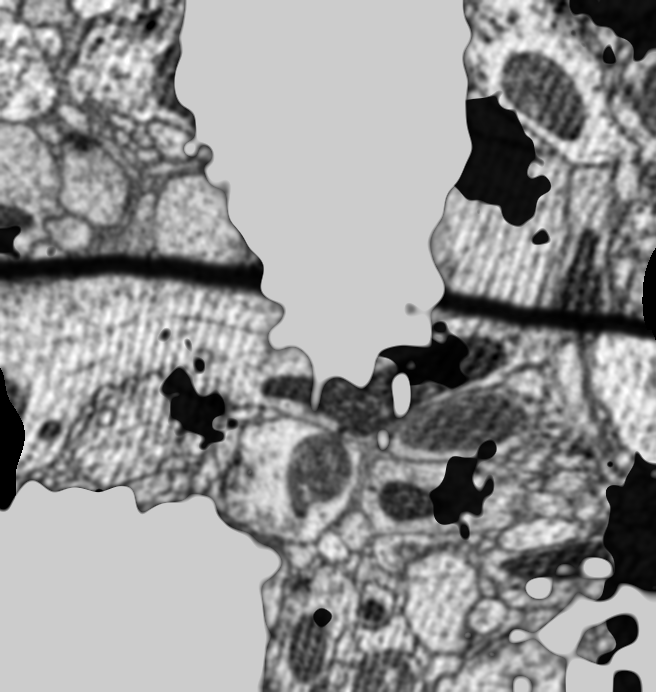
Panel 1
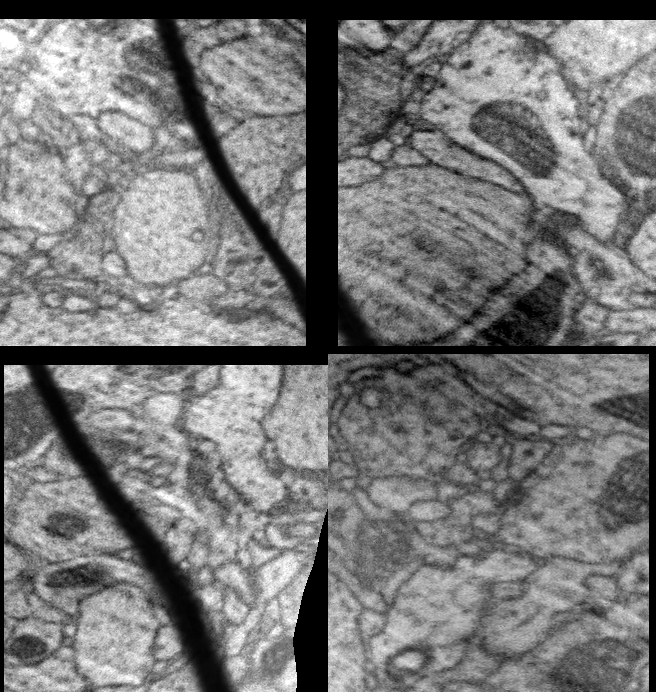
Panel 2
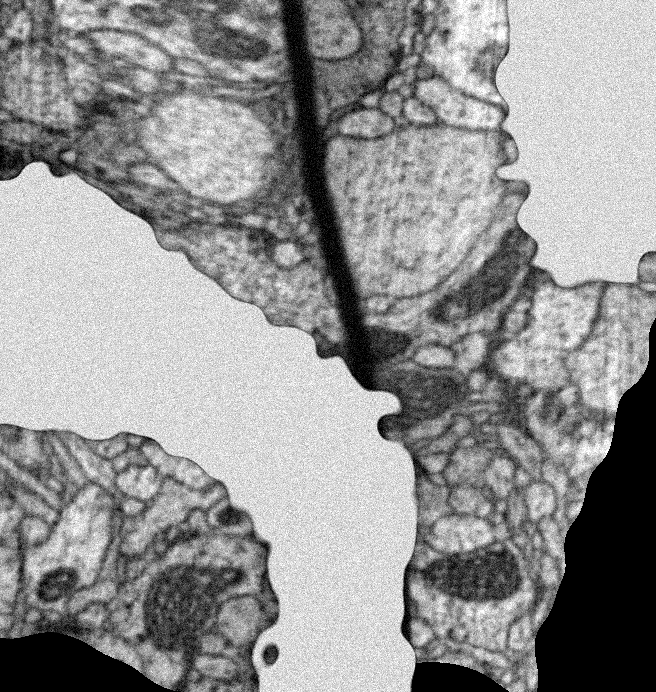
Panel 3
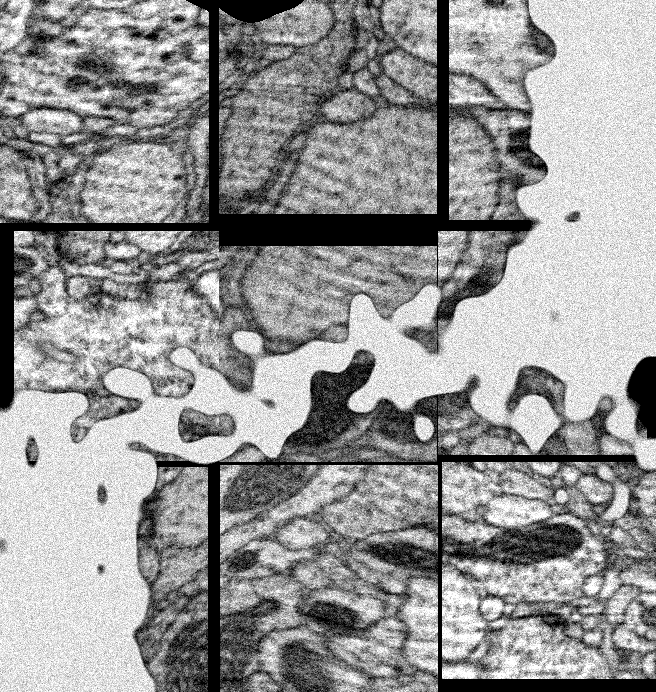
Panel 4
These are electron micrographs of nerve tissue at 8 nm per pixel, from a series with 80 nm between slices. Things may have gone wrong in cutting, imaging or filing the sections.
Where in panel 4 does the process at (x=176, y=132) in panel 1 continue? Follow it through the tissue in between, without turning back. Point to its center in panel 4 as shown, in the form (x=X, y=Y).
(x=57, y=121)

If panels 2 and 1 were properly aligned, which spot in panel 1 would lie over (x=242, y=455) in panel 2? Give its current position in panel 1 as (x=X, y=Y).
(x=643, y=427)

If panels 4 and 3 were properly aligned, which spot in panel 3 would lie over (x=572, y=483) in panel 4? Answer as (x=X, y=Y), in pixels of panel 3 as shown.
(x=523, y=498)

